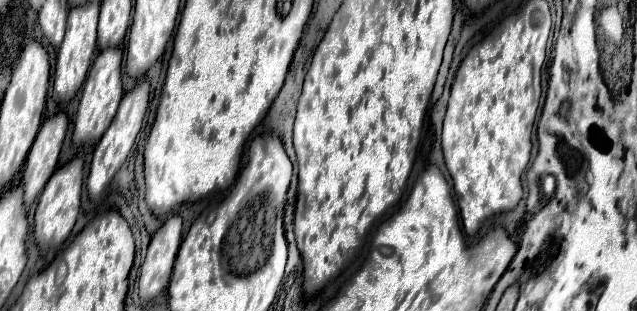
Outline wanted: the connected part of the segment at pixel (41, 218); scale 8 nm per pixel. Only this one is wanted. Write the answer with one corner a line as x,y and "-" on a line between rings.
76,154
68,164
60,166
54,172
54,176
48,180
48,184
38,200
38,208
36,208
36,216
34,216
34,238
44,250
62,246
66,242
66,238
70,236
70,232
76,224
78,212
80,212
82,180
84,180
84,160
80,154

